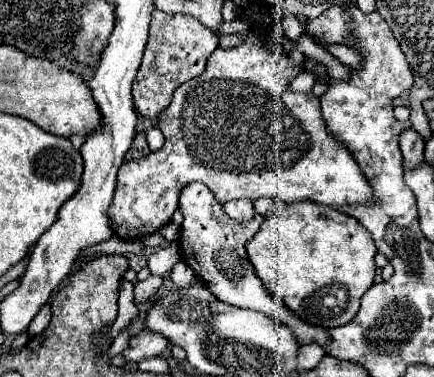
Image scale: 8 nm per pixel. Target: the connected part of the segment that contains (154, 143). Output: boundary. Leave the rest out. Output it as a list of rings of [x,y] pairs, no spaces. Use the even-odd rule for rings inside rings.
[[[151,128],[151,130],[147,132],[147,142],[149,142],[149,148],[151,148],[151,150],[159,150],[159,148],[163,146],[165,138],[163,138],[163,134],[161,134],[159,128]]]

